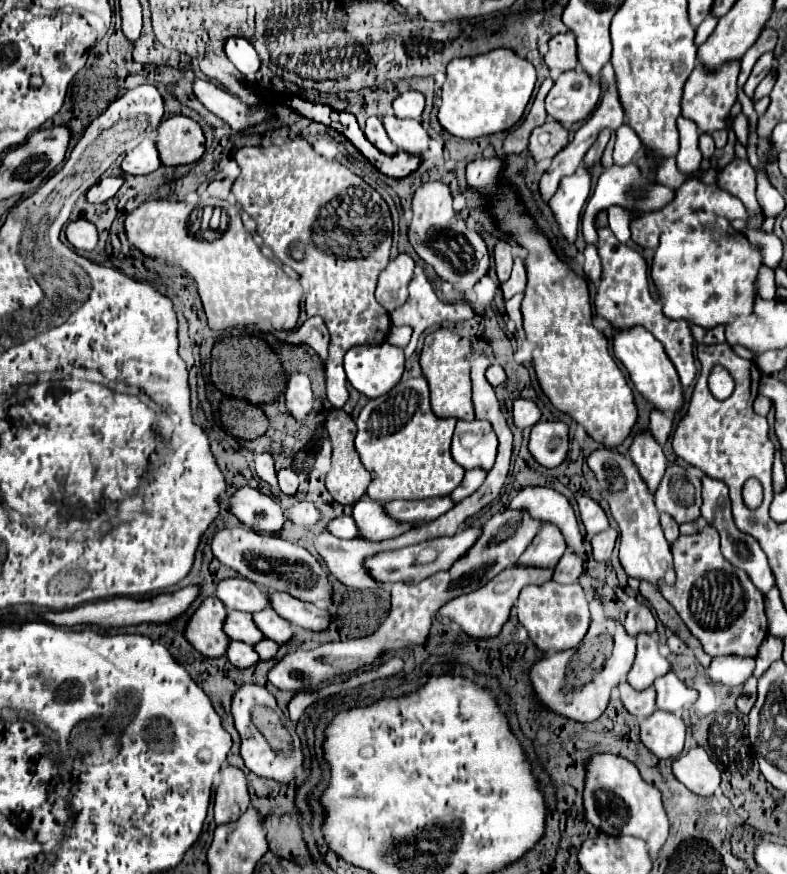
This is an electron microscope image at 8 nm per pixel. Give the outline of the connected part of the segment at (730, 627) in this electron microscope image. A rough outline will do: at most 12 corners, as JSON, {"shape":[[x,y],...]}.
{"shape":[[714,527],[672,545],[660,593],[710,657],[756,657],[764,597]]}

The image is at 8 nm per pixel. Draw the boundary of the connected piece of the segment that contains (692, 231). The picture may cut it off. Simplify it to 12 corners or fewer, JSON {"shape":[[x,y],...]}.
{"shape":[[700,211],[660,235],[666,317],[710,329],[752,311],[762,259]]}

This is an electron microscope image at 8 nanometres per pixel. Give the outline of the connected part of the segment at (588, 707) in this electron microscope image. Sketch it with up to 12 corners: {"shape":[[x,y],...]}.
{"shape":[[592,621],[580,647],[530,667],[536,699],[592,723],[626,679],[636,639]]}

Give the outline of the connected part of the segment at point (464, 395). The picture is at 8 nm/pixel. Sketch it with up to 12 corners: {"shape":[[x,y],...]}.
{"shape":[[424,339],[420,365],[438,417],[474,419],[470,339]]}

